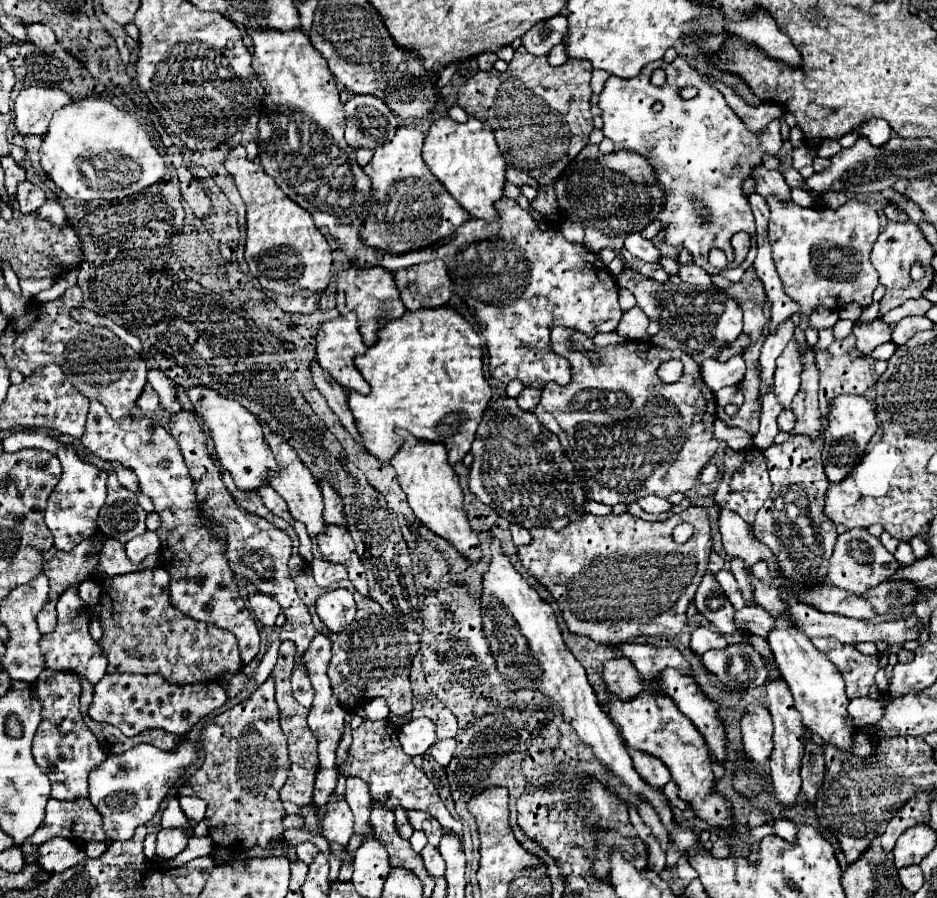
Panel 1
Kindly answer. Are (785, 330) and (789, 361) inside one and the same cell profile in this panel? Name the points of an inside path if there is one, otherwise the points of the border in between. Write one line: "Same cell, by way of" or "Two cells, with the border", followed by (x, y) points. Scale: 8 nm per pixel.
Two cells, with the border (771, 388), (772, 385), (774, 385), (774, 373), (776, 370), (777, 358), (783, 353), (783, 350), (786, 348), (786, 345), (793, 339), (794, 329)

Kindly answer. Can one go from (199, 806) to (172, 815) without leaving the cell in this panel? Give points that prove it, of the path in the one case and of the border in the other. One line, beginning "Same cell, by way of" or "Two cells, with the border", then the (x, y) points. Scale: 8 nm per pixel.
Two cells, with the border (179, 797), (179, 804), (182, 806), (185, 816), (187, 816), (187, 818), (191, 821), (191, 824), (193, 824)

